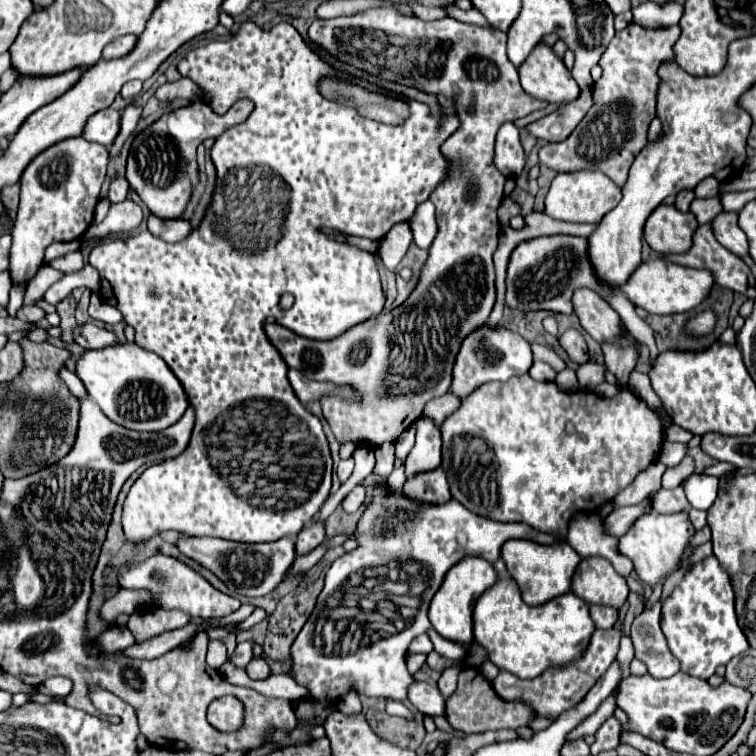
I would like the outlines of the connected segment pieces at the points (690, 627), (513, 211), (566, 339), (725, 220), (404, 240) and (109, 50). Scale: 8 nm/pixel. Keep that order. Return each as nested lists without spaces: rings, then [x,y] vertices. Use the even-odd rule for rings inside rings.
[[[714,556],[694,564],[682,584],[662,604],[660,626],[668,640],[670,652],[680,660],[680,672],[702,680],[708,680],[718,666],[728,664],[734,656],[748,648],[748,640],[734,614],[734,592],[730,578]]]
[[[506,197],[498,208],[498,219],[502,226],[508,226],[510,218],[520,215],[520,207],[511,198]]]
[[[568,328],[562,338],[560,338],[560,346],[568,352],[568,356],[578,362],[578,364],[584,364],[588,362],[588,348],[586,348],[586,342],[582,338],[582,334],[576,330],[576,328]]]
[[[722,212],[712,220],[714,232],[718,242],[728,248],[732,254],[744,258],[748,256],[748,238],[744,234],[744,230],[738,226],[738,214],[734,212]]]
[[[408,222],[398,223],[392,232],[388,232],[382,240],[380,240],[380,258],[386,264],[388,270],[396,272],[396,266],[401,260],[412,242],[412,230]]]
[[[124,36],[124,38],[120,38],[120,40],[114,40],[110,46],[104,48],[102,58],[104,58],[104,60],[112,60],[112,58],[126,56],[128,52],[134,50],[136,40],[138,40],[138,36]]]

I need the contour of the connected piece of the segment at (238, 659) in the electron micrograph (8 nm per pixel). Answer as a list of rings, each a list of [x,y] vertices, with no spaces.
[[[240,642],[232,654],[232,664],[236,668],[244,668],[252,660],[252,642]]]

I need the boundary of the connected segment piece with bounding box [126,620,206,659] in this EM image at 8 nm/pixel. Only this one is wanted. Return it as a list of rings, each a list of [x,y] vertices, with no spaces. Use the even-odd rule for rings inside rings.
[[[192,620],[192,622],[186,624],[184,628],[176,628],[176,630],[164,632],[164,634],[160,634],[160,636],[148,638],[146,642],[136,642],[132,648],[126,650],[126,654],[140,659],[158,658],[158,656],[166,654],[168,650],[172,650],[172,646],[178,646],[178,644],[182,644],[184,640],[192,638],[196,632],[202,630],[204,624],[206,624],[204,620]]]

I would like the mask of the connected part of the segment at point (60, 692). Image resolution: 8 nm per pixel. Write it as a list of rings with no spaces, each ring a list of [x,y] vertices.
[[[50,678],[38,686],[38,692],[59,697],[59,701],[64,702],[66,694],[72,690],[72,682],[68,678]]]

